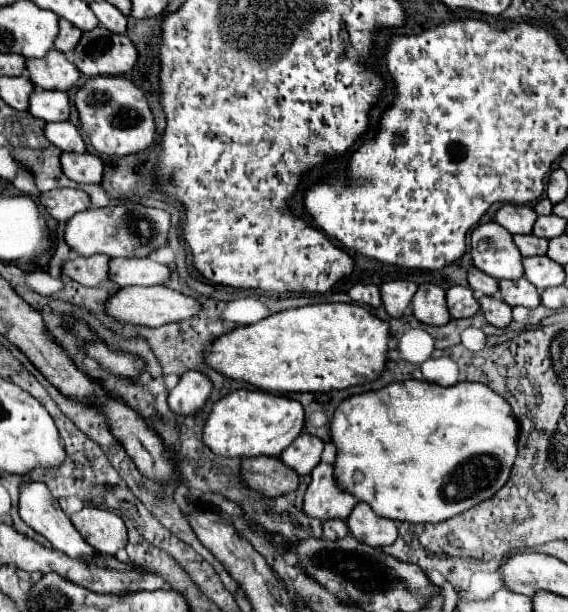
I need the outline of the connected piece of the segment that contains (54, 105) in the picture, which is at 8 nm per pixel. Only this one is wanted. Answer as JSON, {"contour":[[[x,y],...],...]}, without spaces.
{"contour":[[[35,89],[29,97],[29,113],[45,123],[67,121],[69,117],[69,99],[67,93],[45,93]]]}

